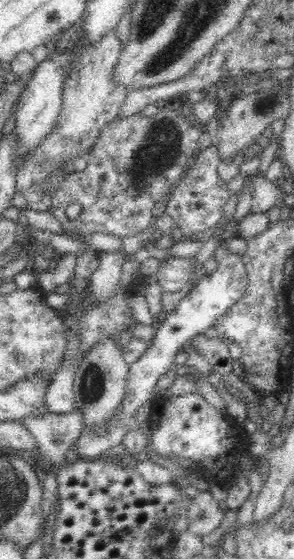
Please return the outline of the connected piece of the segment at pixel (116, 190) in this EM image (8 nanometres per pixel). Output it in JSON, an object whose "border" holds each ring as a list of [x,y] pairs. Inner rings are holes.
{"border":[[[166,103],[160,104],[153,116],[144,116],[141,113],[125,119],[116,116],[101,128],[95,143],[86,152],[85,169],[68,173],[58,184],[51,207],[46,212],[54,215],[56,221],[60,223],[62,234],[69,236],[73,233],[82,233],[86,241],[92,233],[120,238],[135,236],[154,223],[155,215],[159,213],[170,188],[178,182],[182,172],[196,159],[200,151],[200,144],[197,143],[200,135],[200,128],[194,127],[180,115],[180,112]],[[75,202],[82,205],[82,213],[76,220],[69,220],[66,209]]]}

